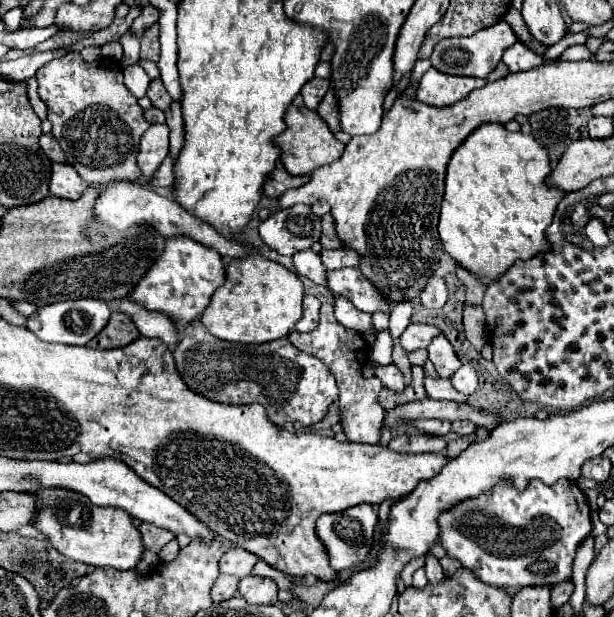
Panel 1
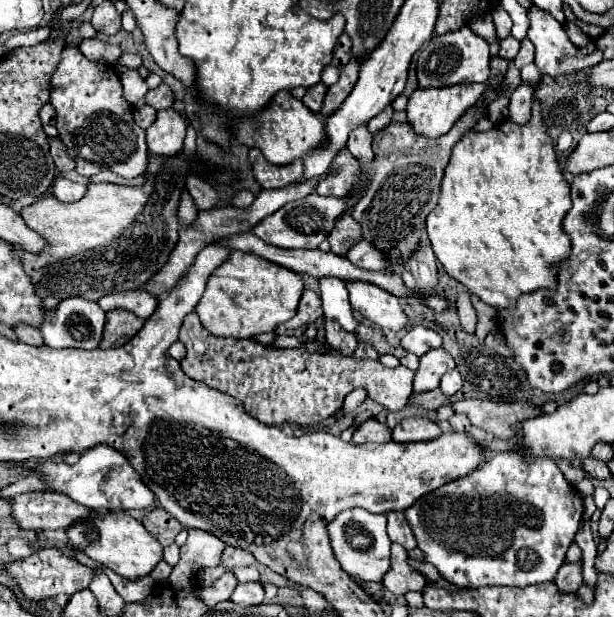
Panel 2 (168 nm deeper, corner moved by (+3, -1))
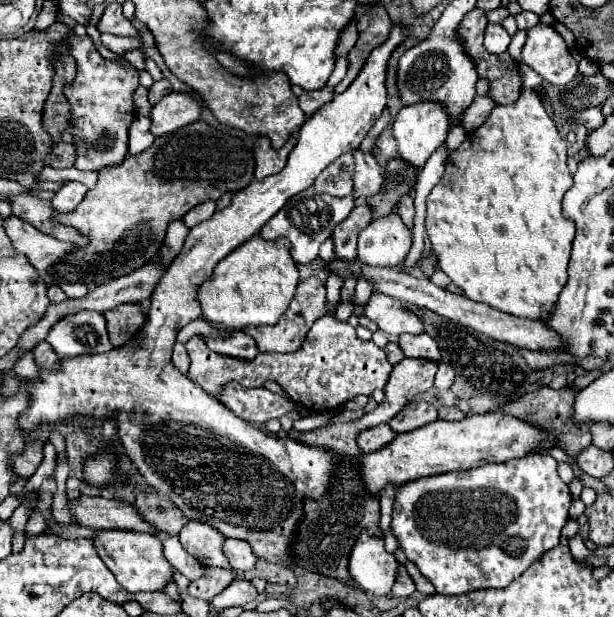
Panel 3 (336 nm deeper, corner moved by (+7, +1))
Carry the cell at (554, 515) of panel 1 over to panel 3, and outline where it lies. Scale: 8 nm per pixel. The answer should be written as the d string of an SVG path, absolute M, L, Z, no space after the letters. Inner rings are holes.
M533 454L533 456L509 460L503 464L485 464L485 466L463 470L463 472L445 472L439 476L425 476L425 478L411 480L407 484L397 486L397 496L393 504L393 516L391 516L391 534L397 538L399 548L405 552L407 560L419 568L419 572L435 586L439 594L463 594L463 592L471 592L477 588L505 588L515 578L519 578L535 560L539 560L543 552L559 544L561 528L569 520L569 506L571 506L571 494L569 494L567 484L557 474L557 462L549 454Z

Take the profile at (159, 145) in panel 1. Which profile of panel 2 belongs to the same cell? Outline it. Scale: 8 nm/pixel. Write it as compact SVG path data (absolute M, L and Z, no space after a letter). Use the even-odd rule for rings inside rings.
M173 108L157 112L157 120L147 128L147 150L149 154L171 156L183 146L187 122Z

